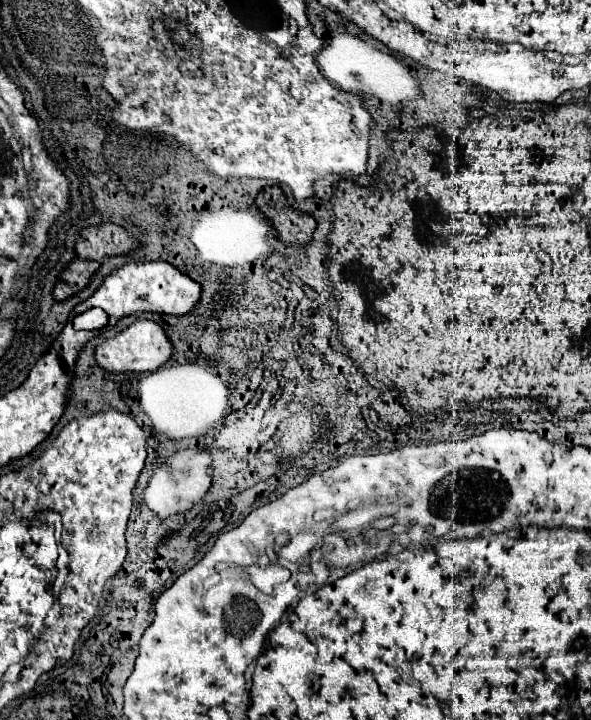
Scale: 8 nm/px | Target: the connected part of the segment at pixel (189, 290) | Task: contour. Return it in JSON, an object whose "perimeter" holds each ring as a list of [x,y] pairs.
{"perimeter":[[[130,260],[108,274],[96,292],[88,298],[88,306],[98,306],[108,314],[108,322],[114,326],[122,316],[134,312],[158,312],[158,314],[186,314],[200,298],[200,284],[190,276],[174,268],[164,260]]]}

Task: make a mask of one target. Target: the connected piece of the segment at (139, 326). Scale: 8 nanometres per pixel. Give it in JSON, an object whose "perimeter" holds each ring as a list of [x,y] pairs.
{"perimeter":[[[138,318],[126,330],[98,344],[94,358],[98,366],[106,368],[108,372],[146,372],[146,370],[158,370],[170,358],[170,354],[172,354],[172,346],[166,334],[162,332],[162,328],[152,320]]]}

